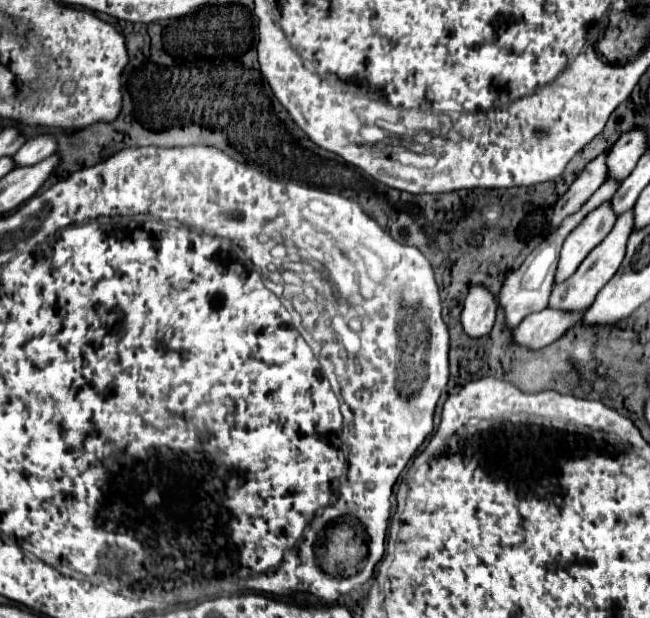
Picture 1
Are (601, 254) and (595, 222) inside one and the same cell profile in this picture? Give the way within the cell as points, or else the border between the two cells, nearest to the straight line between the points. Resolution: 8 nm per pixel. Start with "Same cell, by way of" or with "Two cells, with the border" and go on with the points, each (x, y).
Two cells, with the border (555, 284), (569, 279), (574, 274), (580, 263), (588, 256), (588, 253), (596, 245), (602, 243), (608, 236), (608, 233), (612, 231), (619, 216)

